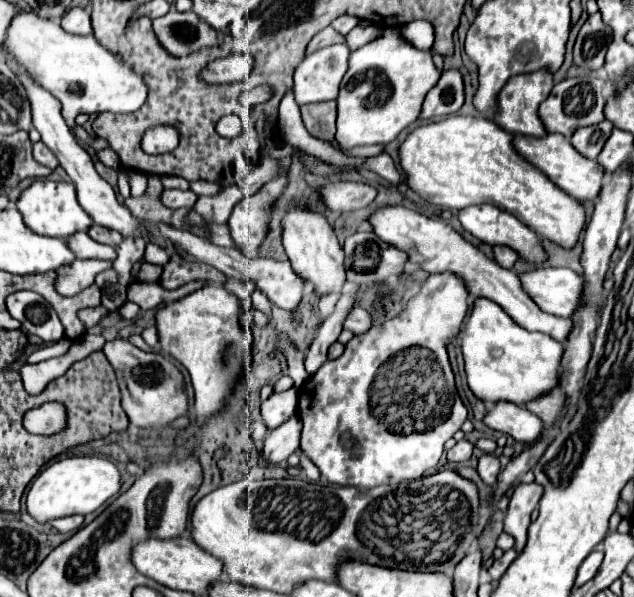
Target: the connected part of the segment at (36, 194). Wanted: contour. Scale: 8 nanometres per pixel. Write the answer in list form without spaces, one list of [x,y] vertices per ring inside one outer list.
[[[46,178],[34,180],[26,190],[20,192],[16,200],[16,208],[20,210],[24,224],[32,232],[42,234],[42,236],[64,238],[64,236],[70,236],[78,230],[86,230],[88,226],[92,226],[92,218],[80,208],[76,200],[72,182],[56,182],[56,180],[46,180]]]

